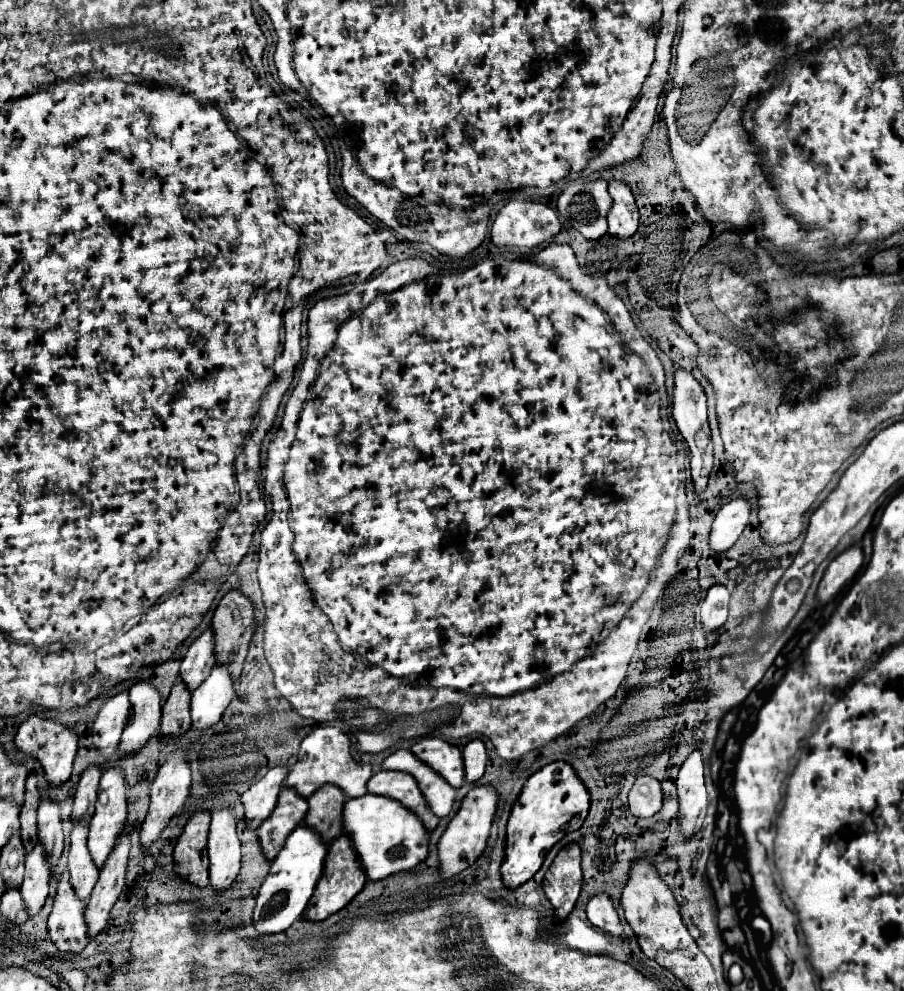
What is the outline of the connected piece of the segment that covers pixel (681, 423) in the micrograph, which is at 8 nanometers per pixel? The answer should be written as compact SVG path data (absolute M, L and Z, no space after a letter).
M684 368L674 370L674 400L672 400L672 418L676 420L676 426L684 440L690 446L690 468L692 468L692 480L696 486L696 492L700 494L708 484L708 474L712 470L712 442L710 442L710 428L706 418L706 394L700 386L700 382L686 372Z

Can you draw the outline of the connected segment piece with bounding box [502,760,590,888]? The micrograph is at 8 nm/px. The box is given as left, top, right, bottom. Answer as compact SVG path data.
M558 760L534 772L524 784L508 820L506 856L502 864L504 884L516 888L530 880L530 876L534 876L534 872L538 872L542 866L544 856L550 852L550 848L568 832L574 832L584 824L588 810L590 792L568 762Z

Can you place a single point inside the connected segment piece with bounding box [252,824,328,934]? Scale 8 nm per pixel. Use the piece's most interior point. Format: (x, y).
(282, 898)

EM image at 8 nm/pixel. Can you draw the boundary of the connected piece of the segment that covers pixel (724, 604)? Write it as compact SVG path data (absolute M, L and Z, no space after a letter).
M714 584L708 588L708 594L702 602L702 626L706 632L712 632L716 628L720 628L726 618L728 618L728 600L730 594L726 590L726 586L722 584Z

